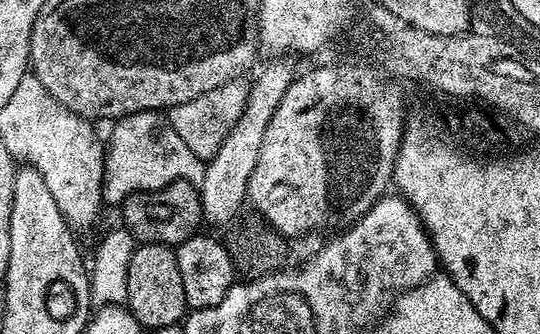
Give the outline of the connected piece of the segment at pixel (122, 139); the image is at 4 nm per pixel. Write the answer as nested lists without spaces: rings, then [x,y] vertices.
[[[159,111],[133,112],[113,123],[103,157],[105,162],[102,198],[105,205],[121,205],[134,192],[153,192],[174,181],[188,181],[198,187],[204,180],[205,161],[182,142]]]

